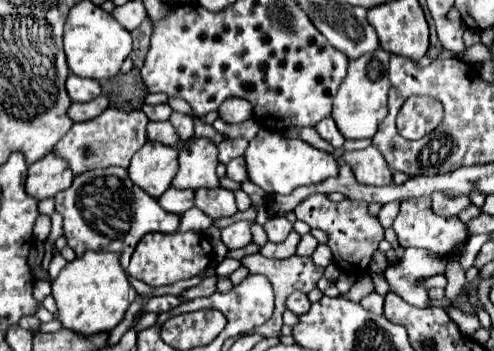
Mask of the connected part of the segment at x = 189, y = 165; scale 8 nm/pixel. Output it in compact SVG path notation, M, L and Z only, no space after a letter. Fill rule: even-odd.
M191 138L185 142L185 148L179 150L179 170L173 178L173 188L217 188L219 178L215 168L217 144L209 138Z

